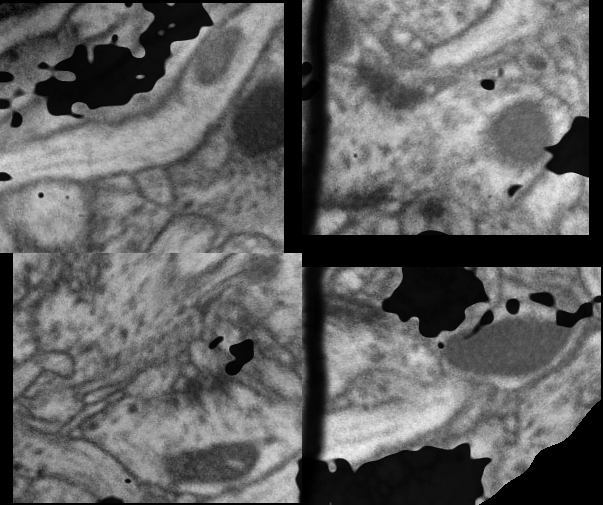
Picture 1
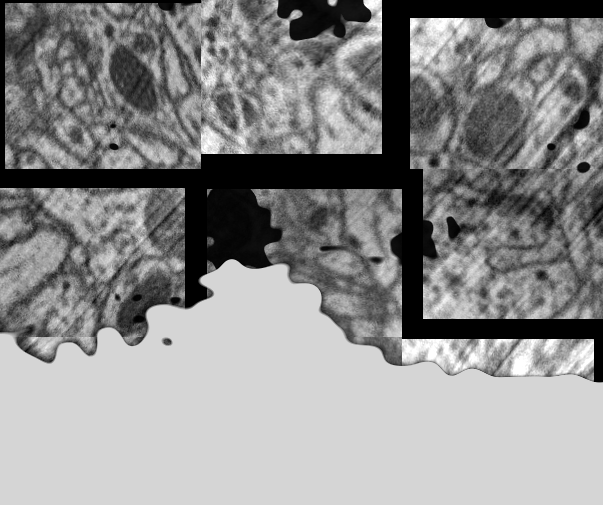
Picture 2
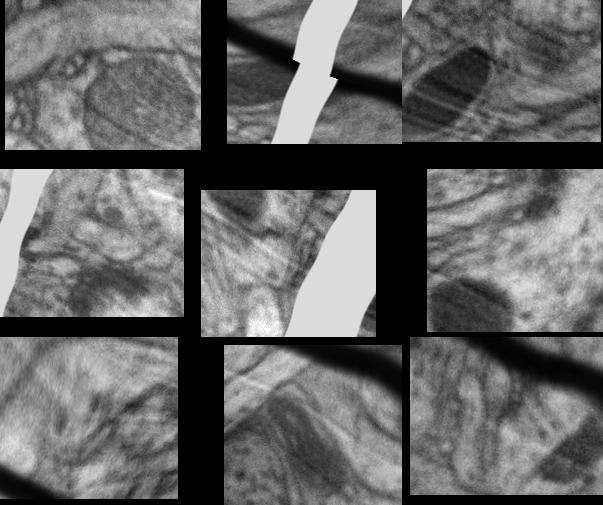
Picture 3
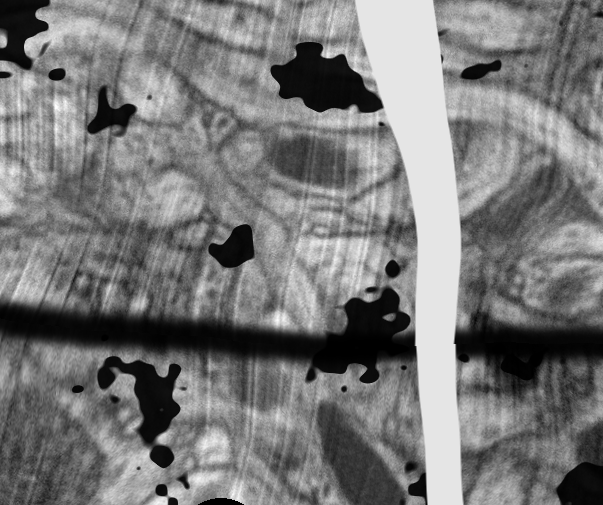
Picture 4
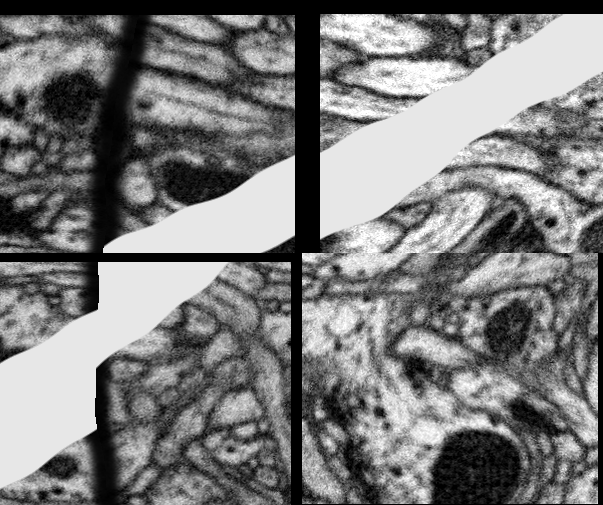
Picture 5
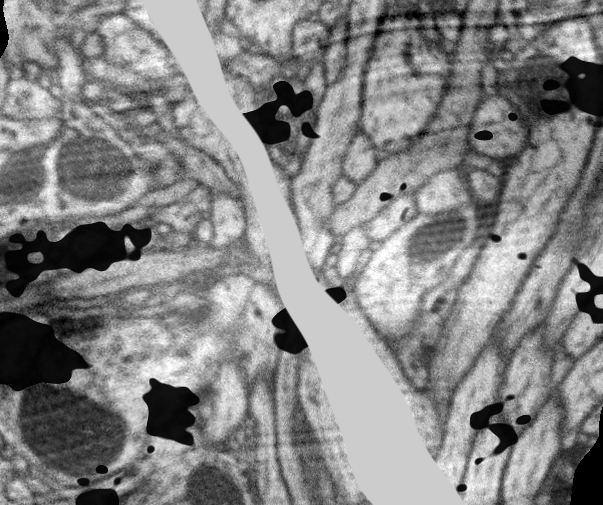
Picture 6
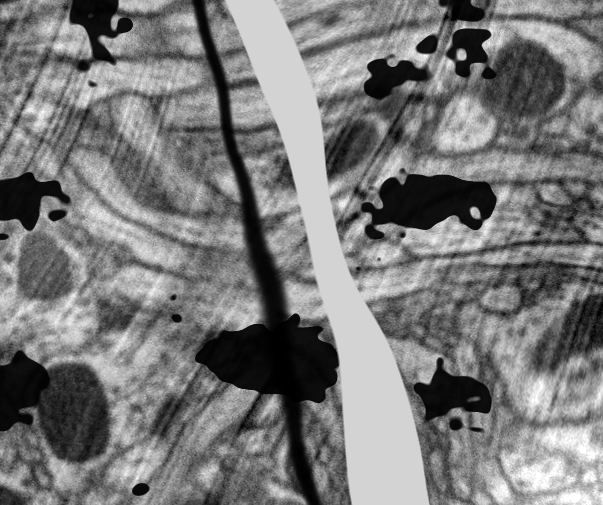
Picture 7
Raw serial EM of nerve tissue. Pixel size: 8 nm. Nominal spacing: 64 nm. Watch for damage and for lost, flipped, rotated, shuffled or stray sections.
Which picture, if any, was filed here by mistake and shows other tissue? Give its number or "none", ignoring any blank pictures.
2

